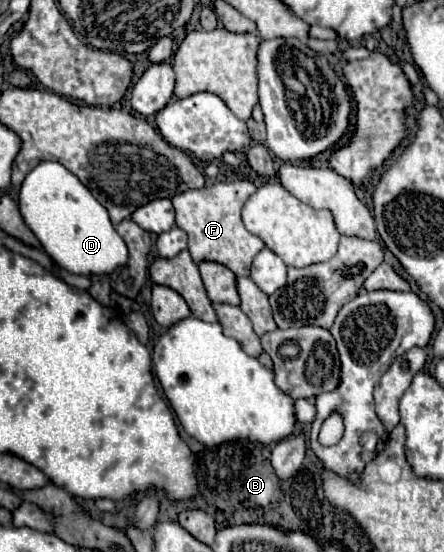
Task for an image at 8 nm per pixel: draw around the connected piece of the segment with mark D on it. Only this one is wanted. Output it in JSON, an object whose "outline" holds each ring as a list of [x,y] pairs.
{"outline":[[[41,162],[25,176],[19,190],[19,210],[43,250],[57,266],[71,274],[111,274],[129,258],[127,246],[115,232],[107,210],[59,162]]]}

